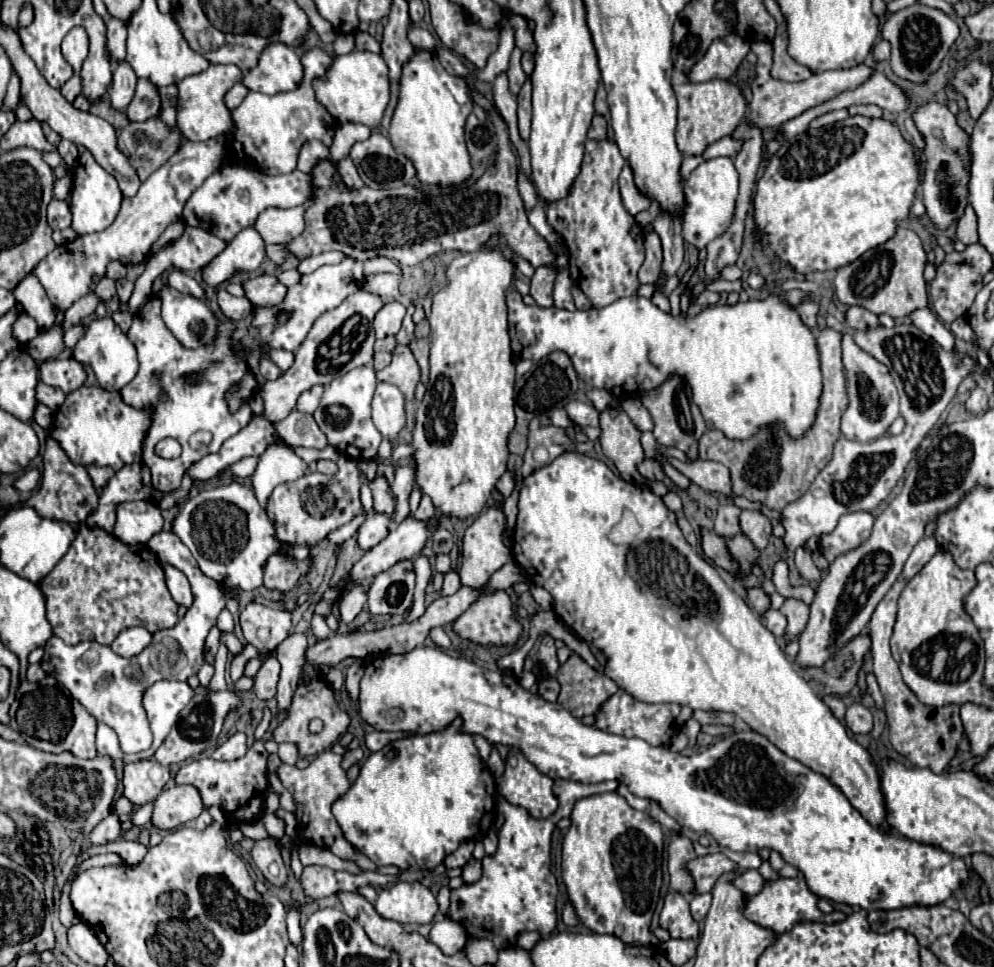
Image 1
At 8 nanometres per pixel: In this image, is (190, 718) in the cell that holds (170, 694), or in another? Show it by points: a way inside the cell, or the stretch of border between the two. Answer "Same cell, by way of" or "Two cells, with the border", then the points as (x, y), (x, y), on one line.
Two cells, with the border (153, 758), (159, 746), (165, 741), (169, 732), (179, 721), (181, 710), (187, 706), (194, 696)

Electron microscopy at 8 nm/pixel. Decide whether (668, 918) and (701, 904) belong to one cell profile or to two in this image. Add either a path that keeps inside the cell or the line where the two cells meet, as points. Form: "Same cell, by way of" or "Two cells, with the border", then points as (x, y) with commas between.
Two cells, with the border (691, 895), (691, 916), (699, 923)

